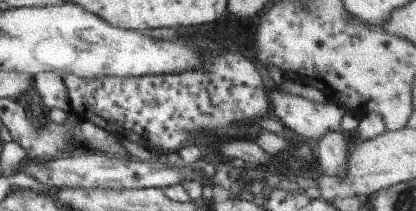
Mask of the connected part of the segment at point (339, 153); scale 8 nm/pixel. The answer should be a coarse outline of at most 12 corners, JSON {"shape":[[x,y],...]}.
{"shape":[[329,131],[316,140],[318,168],[345,174],[346,138]]}

